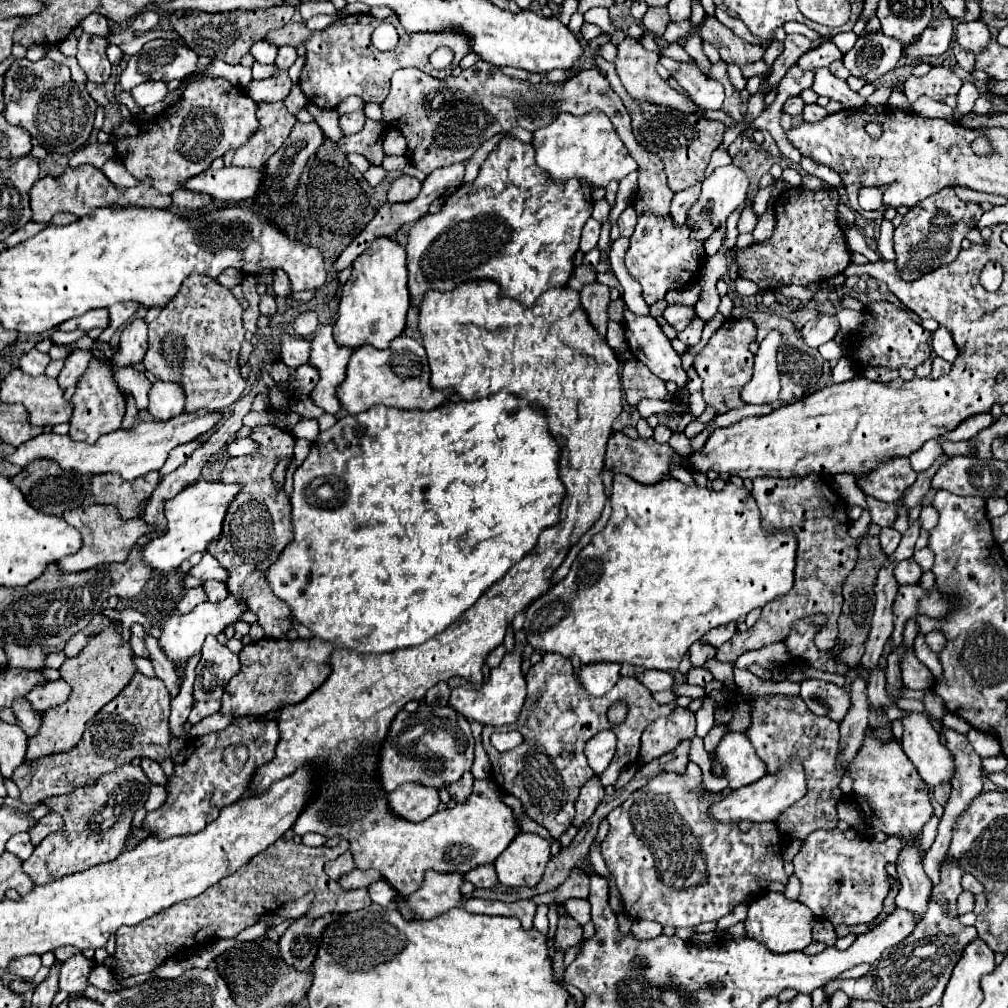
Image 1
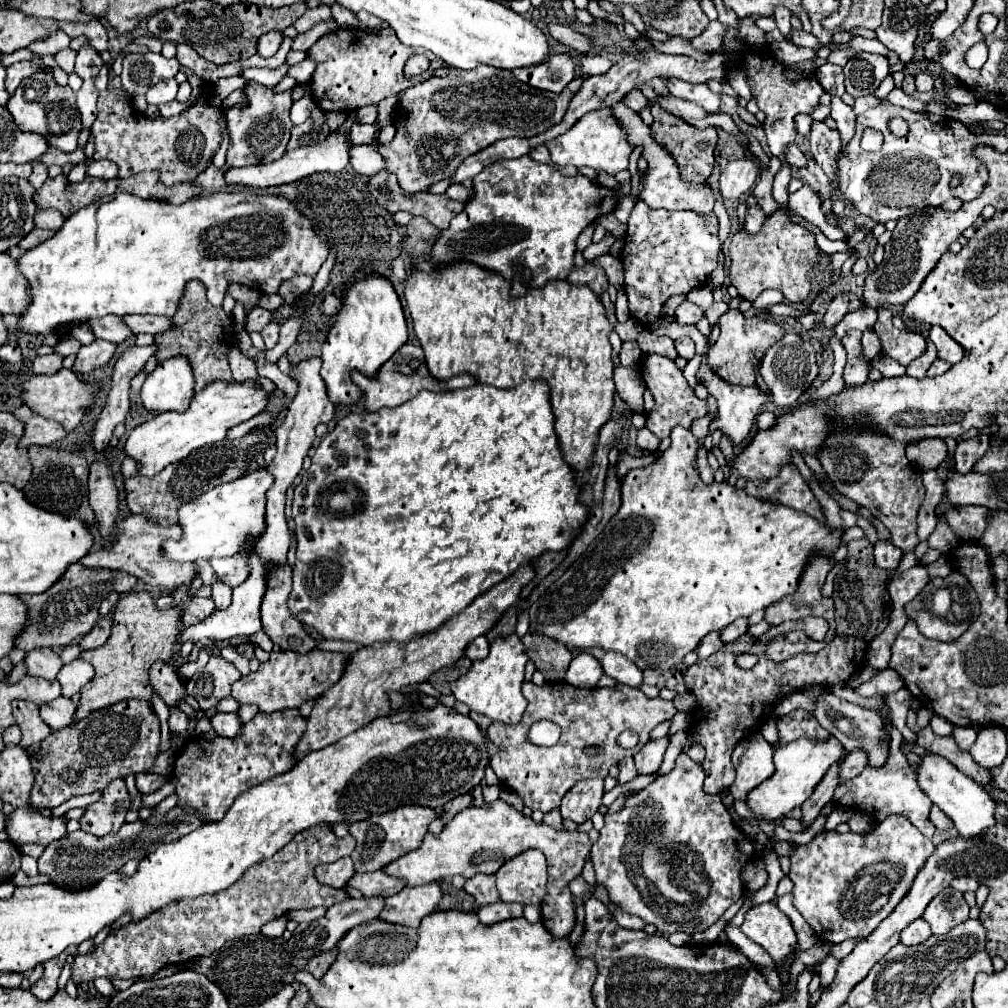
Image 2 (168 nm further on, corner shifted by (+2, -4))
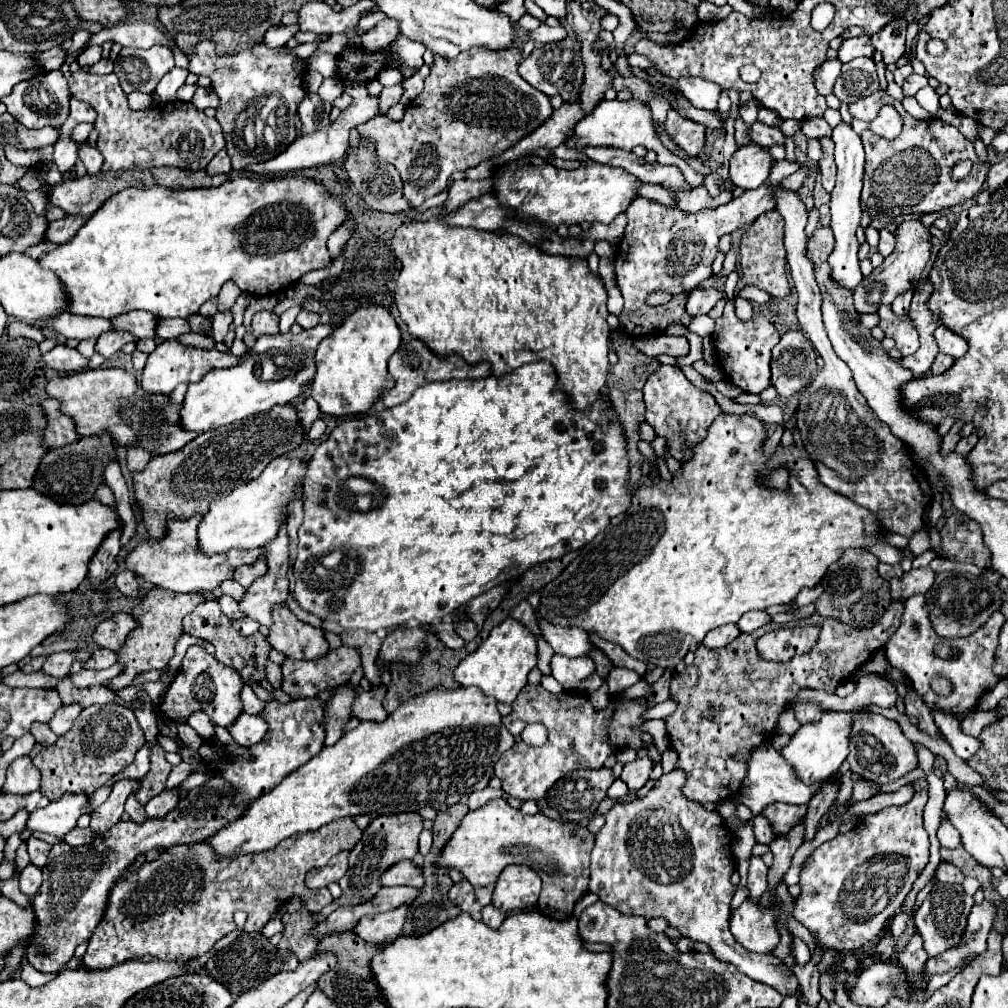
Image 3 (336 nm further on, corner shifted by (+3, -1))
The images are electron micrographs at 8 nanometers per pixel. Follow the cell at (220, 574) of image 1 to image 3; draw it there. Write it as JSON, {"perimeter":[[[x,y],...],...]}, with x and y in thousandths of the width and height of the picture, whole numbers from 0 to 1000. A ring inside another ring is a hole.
{"perimeter":[[[256,554],[252,560],[232,563],[232,569],[230,569],[230,571],[232,571],[232,575],[234,575],[236,579],[240,579],[242,583],[246,583],[246,581],[252,577],[252,573],[256,573],[258,569],[262,569],[262,565],[264,565],[262,554]]]}

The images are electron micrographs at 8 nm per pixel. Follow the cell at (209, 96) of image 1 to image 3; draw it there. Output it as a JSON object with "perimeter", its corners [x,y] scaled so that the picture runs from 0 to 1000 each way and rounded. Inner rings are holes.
{"perimeter":[[[75,71],[69,77],[69,91],[73,97],[87,101],[97,111],[93,127],[97,131],[97,149],[103,155],[103,171],[131,169],[131,167],[157,167],[173,165],[181,169],[200,169],[206,159],[222,147],[222,131],[214,117],[206,117],[190,103],[169,101],[155,103],[143,111],[127,107],[127,97],[119,87],[115,73],[93,75],[87,71]]]}

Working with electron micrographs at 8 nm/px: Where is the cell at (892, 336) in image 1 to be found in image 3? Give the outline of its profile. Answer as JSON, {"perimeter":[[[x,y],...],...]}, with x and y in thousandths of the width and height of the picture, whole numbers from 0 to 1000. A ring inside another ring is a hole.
{"perimeter":[[[873,304],[871,313],[873,313],[871,323],[877,327],[877,331],[881,335],[885,335],[889,339],[889,345],[893,347],[895,353],[907,351],[911,347],[911,331],[909,331],[907,323],[899,315],[887,313],[883,304]]]}

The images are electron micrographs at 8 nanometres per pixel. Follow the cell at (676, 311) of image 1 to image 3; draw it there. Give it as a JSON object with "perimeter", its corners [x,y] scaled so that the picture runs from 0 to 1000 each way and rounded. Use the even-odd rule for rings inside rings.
{"perimeter":[[[704,286],[704,288],[687,288],[687,292],[683,294],[683,300],[681,300],[681,310],[685,313],[702,312],[714,296],[716,296],[716,292],[710,286]]]}

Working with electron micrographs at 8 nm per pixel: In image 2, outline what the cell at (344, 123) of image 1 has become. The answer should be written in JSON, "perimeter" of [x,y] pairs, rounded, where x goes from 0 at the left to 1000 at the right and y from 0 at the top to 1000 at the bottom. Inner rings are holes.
{"perimeter":[[[362,104],[354,110],[354,122],[370,122],[374,118],[374,104]]]}

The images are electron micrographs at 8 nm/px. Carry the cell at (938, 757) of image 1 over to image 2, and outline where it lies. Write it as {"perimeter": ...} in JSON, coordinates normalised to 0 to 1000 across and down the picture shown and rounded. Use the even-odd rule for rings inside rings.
{"perimeter":[[[922,747],[916,751],[914,761],[910,763],[912,781],[924,791],[924,795],[947,816],[947,822],[953,830],[965,832],[975,828],[981,820],[987,816],[987,795],[981,791],[981,787],[969,779],[965,773],[957,771],[947,759],[938,755],[938,751],[932,751],[928,747]]]}

